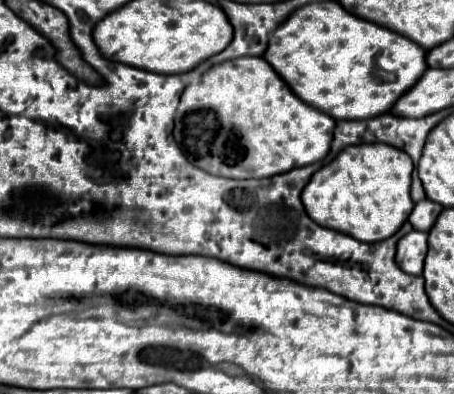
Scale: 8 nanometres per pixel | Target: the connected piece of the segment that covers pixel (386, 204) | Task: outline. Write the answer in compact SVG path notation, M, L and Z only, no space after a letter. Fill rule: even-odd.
M389 144L347 146L331 164L313 174L303 190L303 204L319 226L345 232L361 242L381 242L393 236L413 210L409 198L413 162L409 154Z

